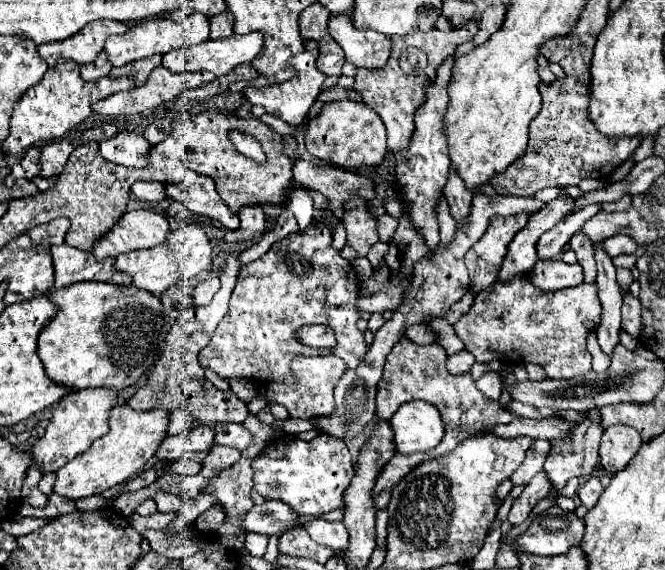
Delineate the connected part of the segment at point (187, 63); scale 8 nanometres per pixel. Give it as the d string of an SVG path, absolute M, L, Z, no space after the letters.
M251 32L245 36L233 34L229 38L219 38L219 40L207 40L199 46L191 46L191 48L179 48L179 50L171 50L167 54L163 54L163 66L169 68L171 72L213 72L217 78L229 74L235 66L251 62L261 50L263 50L263 34L261 32Z

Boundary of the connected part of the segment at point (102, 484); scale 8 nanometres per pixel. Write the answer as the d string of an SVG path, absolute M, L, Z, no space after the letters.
M127 404L115 406L109 416L109 432L95 440L91 448L75 456L67 466L57 470L55 492L69 500L79 500L95 494L103 494L115 484L127 482L135 476L151 456L155 456L159 444L165 438L169 414L165 410L153 412L133 412Z

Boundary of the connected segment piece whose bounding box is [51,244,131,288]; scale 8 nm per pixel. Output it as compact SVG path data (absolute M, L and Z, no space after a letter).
M67 244L51 248L53 266L55 266L55 288L65 288L75 282L115 282L129 286L131 278L119 274L113 268L111 260L97 262L91 252L71 248Z

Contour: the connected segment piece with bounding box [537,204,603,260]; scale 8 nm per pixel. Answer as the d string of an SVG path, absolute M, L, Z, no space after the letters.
M589 204L587 208L581 208L579 212L571 214L567 220L559 222L555 228L547 230L541 240L537 242L537 254L541 260L545 258L557 258L557 254L563 252L563 248L567 246L567 242L571 237L581 229L583 224L591 219L599 210L603 208L603 204Z

